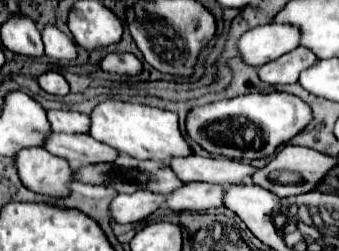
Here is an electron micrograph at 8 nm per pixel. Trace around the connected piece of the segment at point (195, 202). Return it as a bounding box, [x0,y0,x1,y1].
[165,183,223,211]

